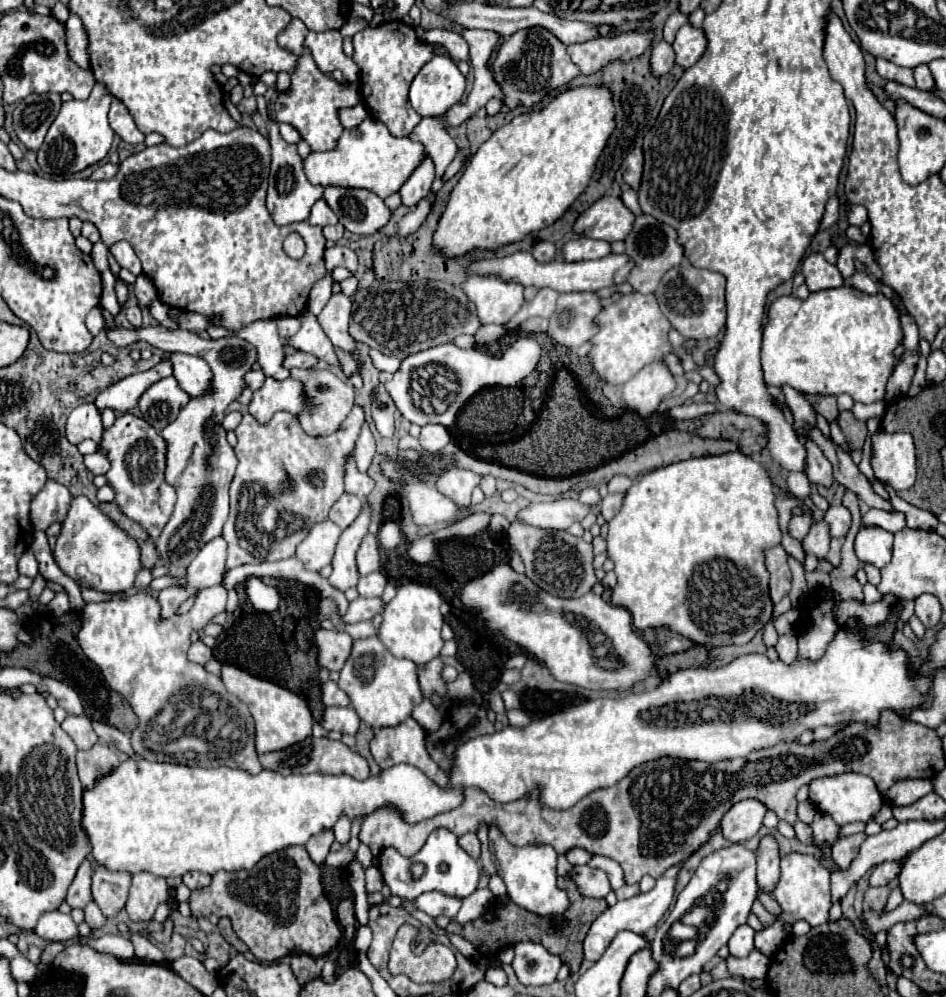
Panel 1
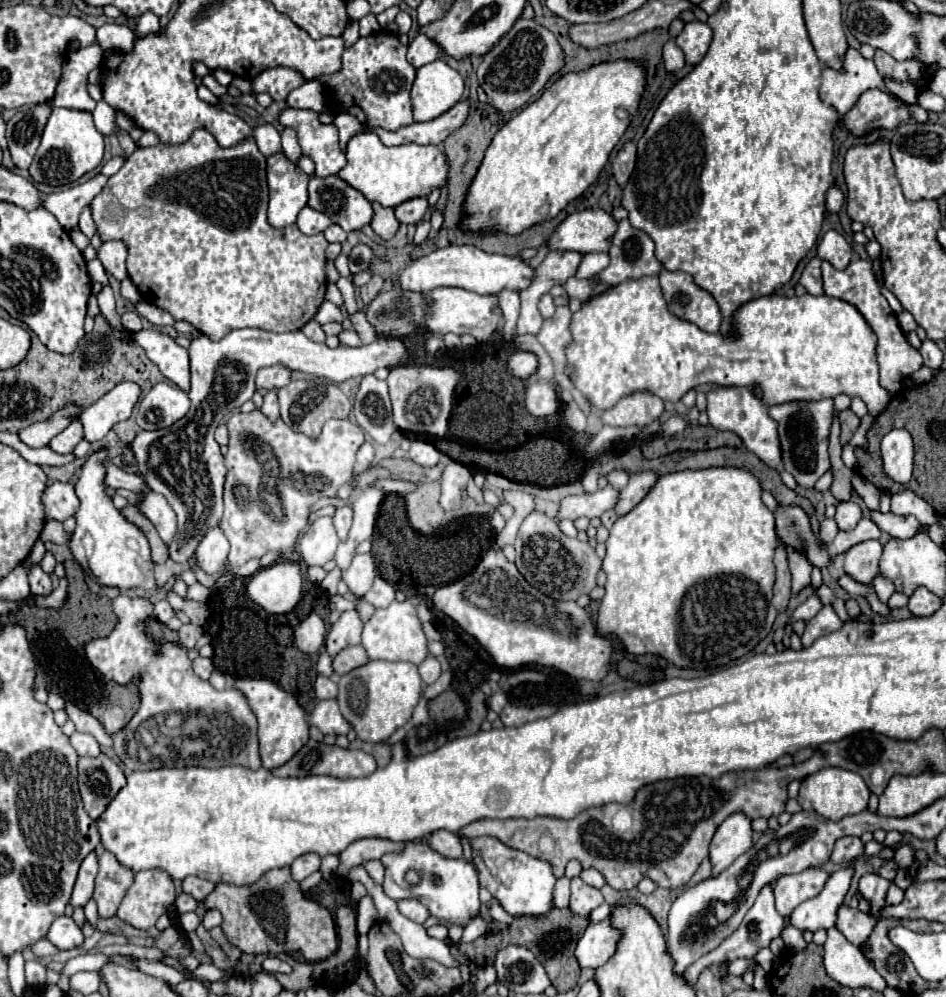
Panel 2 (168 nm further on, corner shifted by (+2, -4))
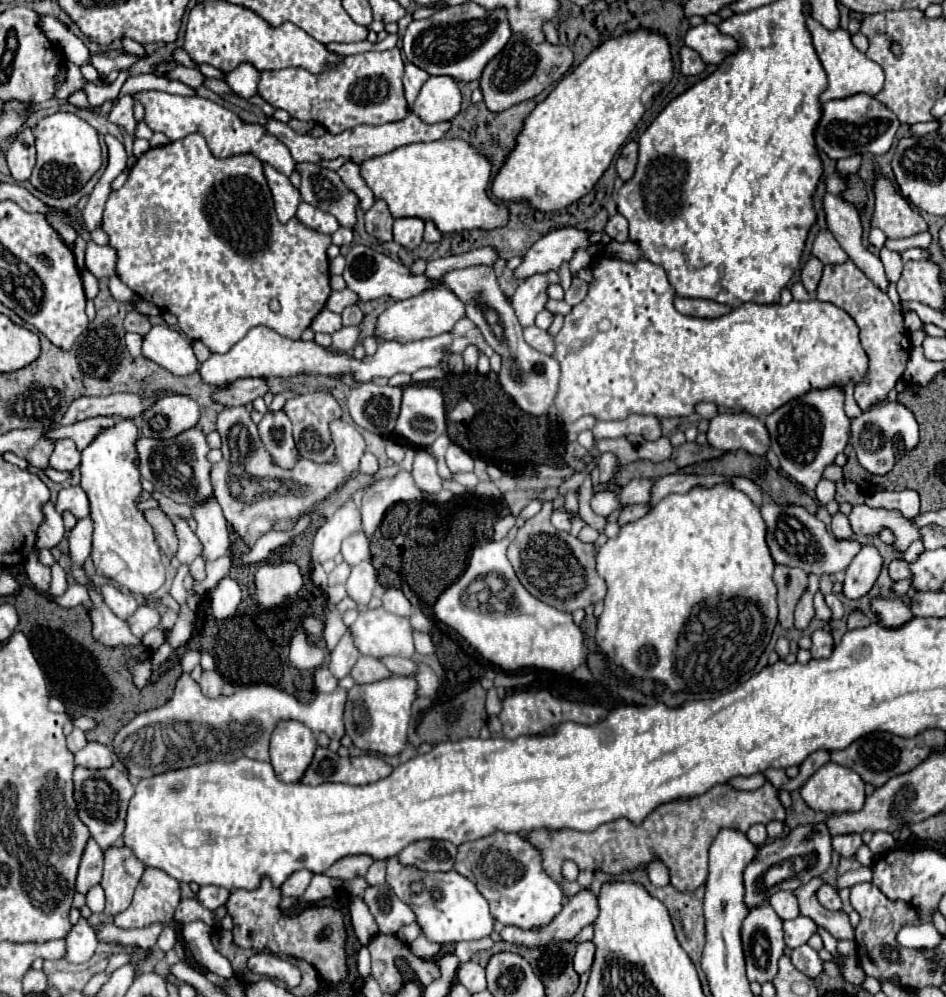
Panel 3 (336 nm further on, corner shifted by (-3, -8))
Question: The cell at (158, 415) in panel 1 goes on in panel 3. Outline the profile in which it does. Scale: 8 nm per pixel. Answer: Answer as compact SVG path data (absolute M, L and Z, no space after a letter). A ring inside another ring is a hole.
M188 395L160 397L146 413L142 413L142 435L154 439L170 439L194 427L200 419L198 403Z

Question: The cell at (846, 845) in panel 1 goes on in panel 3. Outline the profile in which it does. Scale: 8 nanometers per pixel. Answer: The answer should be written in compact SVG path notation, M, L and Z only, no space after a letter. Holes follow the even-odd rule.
M850 833L850 835L838 835L832 839L832 847L840 857L854 857L856 851L860 849L862 839L858 833Z

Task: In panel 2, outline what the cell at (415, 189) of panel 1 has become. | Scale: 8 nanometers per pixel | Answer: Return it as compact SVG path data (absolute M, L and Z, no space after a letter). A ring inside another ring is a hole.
M417 199L417 201L405 201L405 205L399 205L395 209L395 217L399 223L405 225L417 225L427 211L427 199Z

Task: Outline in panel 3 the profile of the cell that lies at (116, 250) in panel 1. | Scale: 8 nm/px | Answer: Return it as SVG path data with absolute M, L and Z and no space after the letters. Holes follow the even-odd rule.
M88 241L86 247L86 267L90 273L100 277L116 277L116 249L112 245L94 245L94 241Z

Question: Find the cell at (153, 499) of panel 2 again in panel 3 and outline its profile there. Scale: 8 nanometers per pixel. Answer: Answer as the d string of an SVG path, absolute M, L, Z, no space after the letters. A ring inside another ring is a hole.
M178 519L174 521L174 531L176 531L176 537L180 541L178 545L178 561L180 563L192 563L196 555L200 555L202 551L202 545L198 541L198 537L194 535L194 531L188 527L188 523L184 519Z

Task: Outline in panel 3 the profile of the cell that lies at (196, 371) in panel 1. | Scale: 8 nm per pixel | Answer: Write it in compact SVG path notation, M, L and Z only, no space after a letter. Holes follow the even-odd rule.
M154 325L142 343L142 355L166 371L184 377L198 369L198 359L192 345L176 331L166 325Z

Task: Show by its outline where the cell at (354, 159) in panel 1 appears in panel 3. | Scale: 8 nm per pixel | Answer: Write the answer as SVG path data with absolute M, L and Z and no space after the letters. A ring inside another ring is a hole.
M438 139L432 143L412 143L398 147L392 153L370 157L360 163L362 179L372 189L374 199L384 199L392 217L420 217L432 219L442 233L454 233L464 229L496 229L508 221L506 207L492 203L486 195L490 179L490 163L474 147L462 139Z

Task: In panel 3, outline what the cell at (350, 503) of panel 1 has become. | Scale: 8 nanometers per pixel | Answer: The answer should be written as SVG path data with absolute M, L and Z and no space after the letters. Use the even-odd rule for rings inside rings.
M352 533L346 537L342 543L342 555L350 565L358 565L362 561L370 559L370 549L368 549L368 539L364 533Z

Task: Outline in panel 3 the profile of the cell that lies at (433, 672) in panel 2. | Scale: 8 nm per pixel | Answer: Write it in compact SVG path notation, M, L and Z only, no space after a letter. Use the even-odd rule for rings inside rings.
M384 657L382 663L394 673L394 675L414 675L418 673L418 663L412 659L402 657Z

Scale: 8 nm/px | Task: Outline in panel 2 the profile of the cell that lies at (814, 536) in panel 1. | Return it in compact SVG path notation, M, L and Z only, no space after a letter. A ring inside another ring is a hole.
M825 519L825 521L821 521L819 539L821 539L821 541L825 541L825 543L829 543L829 541L833 541L833 537L837 535L837 531L839 531L839 527L837 527L835 519Z

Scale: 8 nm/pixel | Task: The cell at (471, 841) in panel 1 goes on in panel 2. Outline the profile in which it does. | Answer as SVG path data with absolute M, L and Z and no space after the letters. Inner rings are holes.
M437 831L427 839L427 845L437 851L439 855L447 857L447 859L461 859L463 857L463 849L461 843L457 841L457 837L453 837L453 833L445 833L445 831Z

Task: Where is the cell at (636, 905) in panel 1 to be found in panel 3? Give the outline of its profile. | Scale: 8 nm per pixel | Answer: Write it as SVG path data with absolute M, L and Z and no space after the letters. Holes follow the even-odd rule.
M584 941L578 945L576 955L574 955L574 969L576 973L586 973L590 969L590 965L594 963L594 943L592 941Z

